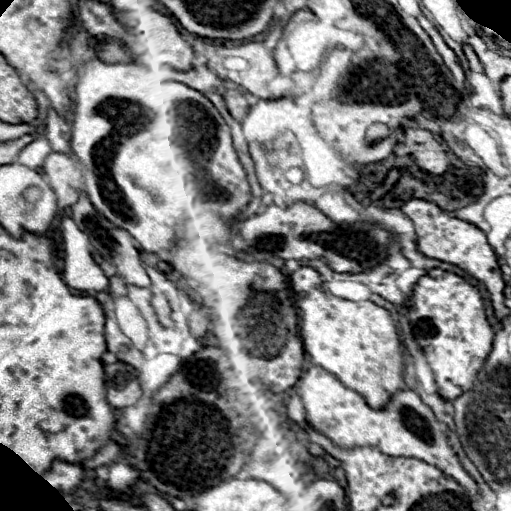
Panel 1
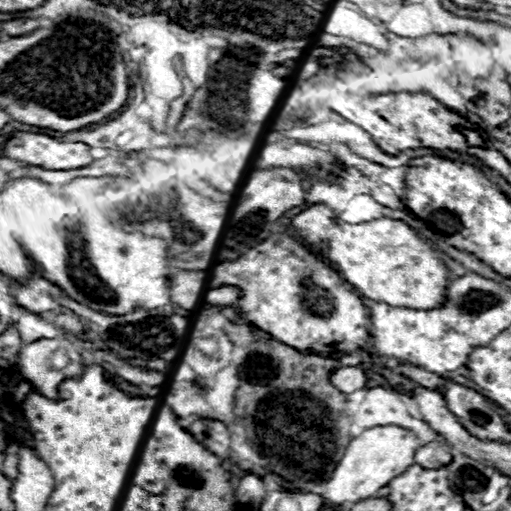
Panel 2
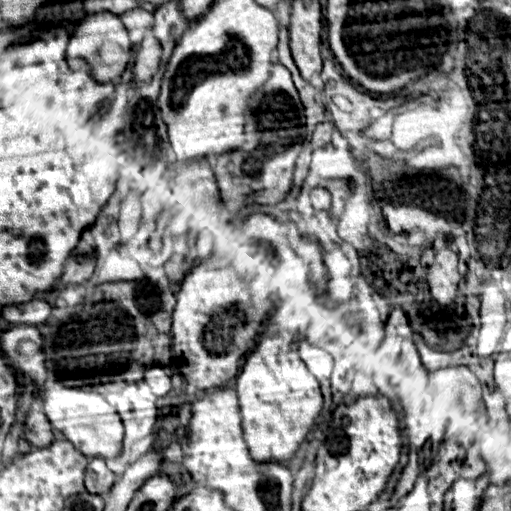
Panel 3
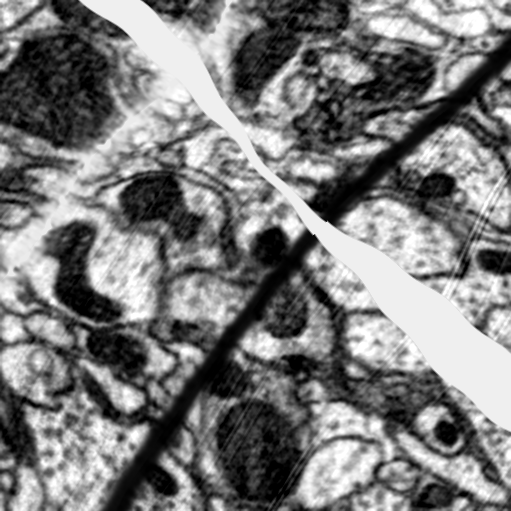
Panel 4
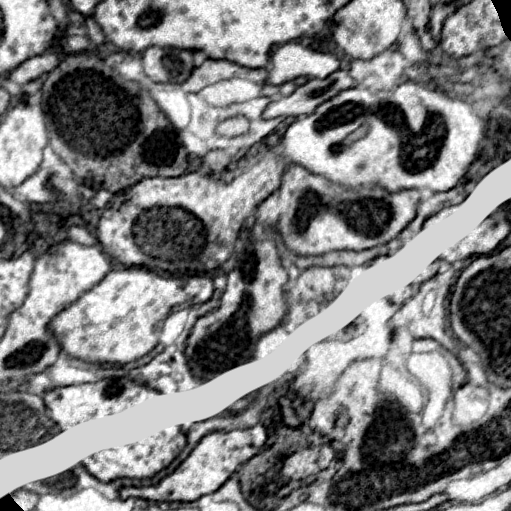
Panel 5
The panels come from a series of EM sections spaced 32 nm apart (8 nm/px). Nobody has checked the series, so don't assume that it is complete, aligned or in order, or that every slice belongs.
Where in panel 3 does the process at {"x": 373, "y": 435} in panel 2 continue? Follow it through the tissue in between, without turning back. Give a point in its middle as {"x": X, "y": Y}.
{"x": 93, "y": 427}

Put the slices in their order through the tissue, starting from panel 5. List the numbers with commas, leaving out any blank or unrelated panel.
5, 1, 4, 3, 2

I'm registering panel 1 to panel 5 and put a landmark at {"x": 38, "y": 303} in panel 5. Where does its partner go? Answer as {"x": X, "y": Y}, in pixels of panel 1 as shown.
{"x": 371, "y": 430}

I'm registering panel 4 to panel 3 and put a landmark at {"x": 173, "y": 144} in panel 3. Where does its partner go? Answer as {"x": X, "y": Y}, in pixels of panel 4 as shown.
{"x": 136, "y": 318}

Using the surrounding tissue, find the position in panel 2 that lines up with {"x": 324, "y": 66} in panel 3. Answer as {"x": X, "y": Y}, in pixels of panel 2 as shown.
{"x": 87, "y": 141}

